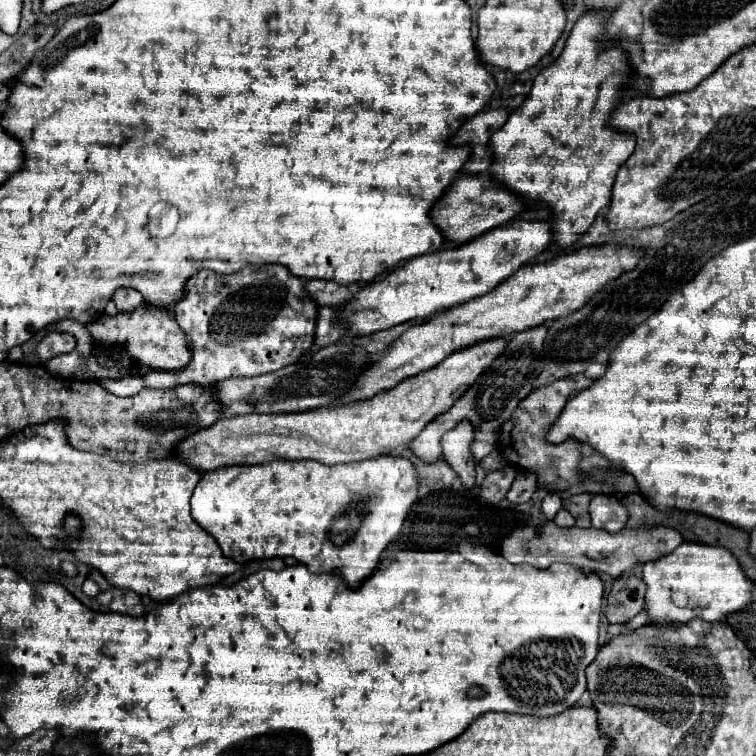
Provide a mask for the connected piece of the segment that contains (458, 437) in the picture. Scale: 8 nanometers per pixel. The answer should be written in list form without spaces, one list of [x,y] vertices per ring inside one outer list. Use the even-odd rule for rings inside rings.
[[[464,420],[456,428],[446,432],[446,436],[442,436],[442,448],[444,448],[446,462],[458,474],[458,478],[466,490],[472,490],[476,484],[476,480],[474,480],[476,466],[474,466],[474,458],[470,452],[470,444],[474,440],[472,428],[474,426],[468,420]]]

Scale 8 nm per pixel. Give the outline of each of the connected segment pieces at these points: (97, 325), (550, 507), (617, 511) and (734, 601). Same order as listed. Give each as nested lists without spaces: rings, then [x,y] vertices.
[[[144,304],[132,312],[130,316],[122,316],[122,314],[106,316],[106,314],[102,314],[96,322],[92,322],[88,326],[88,332],[92,334],[96,346],[100,346],[100,344],[104,348],[116,348],[118,346],[118,348],[126,350],[126,354],[130,356],[130,360],[134,364],[148,366],[150,370],[166,370],[166,372],[180,370],[192,358],[186,335],[173,316],[168,314],[167,308]]]
[[[548,494],[546,498],[544,498],[544,502],[542,502],[542,514],[544,514],[544,520],[554,520],[554,516],[558,514],[558,510],[562,508],[562,504],[560,504],[560,496],[558,494]]]
[[[598,494],[590,502],[590,518],[592,518],[592,528],[600,528],[614,534],[624,528],[628,514],[618,496]]]
[[[682,542],[670,554],[660,556],[654,562],[646,562],[642,580],[646,584],[646,596],[644,596],[644,610],[648,612],[646,624],[688,624],[694,618],[700,618],[704,622],[720,622],[730,612],[748,606],[754,588],[754,582],[744,576],[742,568],[738,566],[730,550],[706,544],[686,544],[686,542]]]

